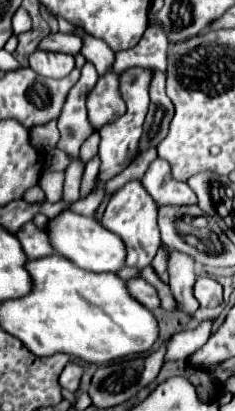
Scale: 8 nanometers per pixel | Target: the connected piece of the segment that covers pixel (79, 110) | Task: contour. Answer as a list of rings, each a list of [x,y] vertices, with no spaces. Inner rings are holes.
[[[85,62],[81,68],[79,82],[71,88],[67,102],[63,106],[63,112],[57,120],[61,140],[57,148],[65,150],[73,158],[79,156],[79,146],[93,134],[93,126],[87,118],[87,94],[95,88],[95,82],[99,80],[99,74],[91,62]]]

